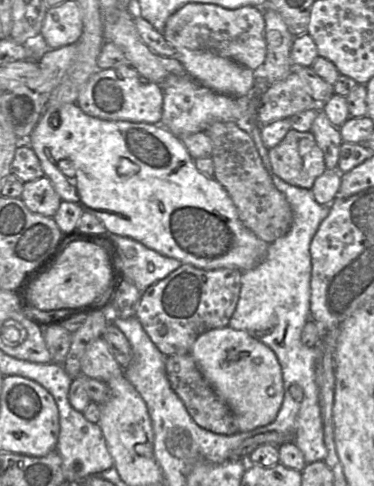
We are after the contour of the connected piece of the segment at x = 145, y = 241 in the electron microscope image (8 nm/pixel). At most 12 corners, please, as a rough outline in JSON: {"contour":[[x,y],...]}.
{"contour":[[76,103],[25,142],[61,201],[198,269],[268,243],[160,124]]}

